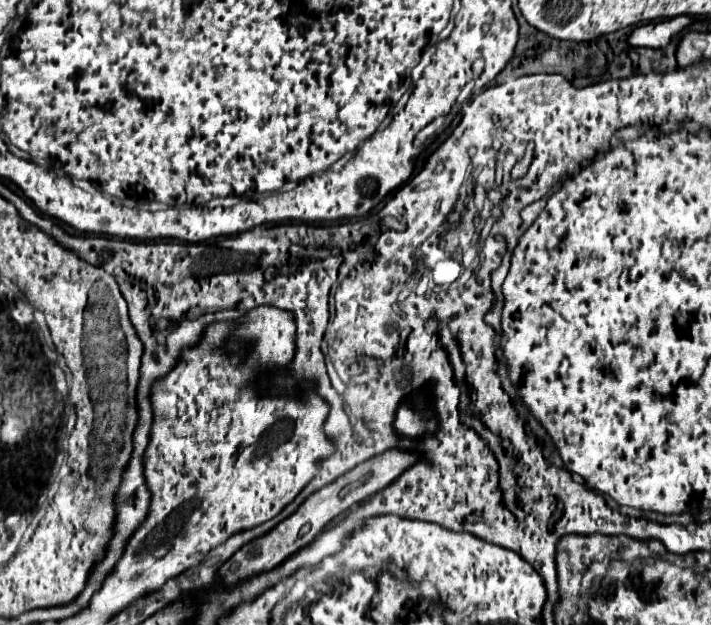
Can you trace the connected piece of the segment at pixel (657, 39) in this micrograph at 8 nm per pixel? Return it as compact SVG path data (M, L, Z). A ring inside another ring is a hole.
M686 15L660 21L660 23L648 23L632 31L630 35L630 45L634 47L650 47L650 49L662 49L666 47L674 35L678 35L682 29L692 25L692 19Z

